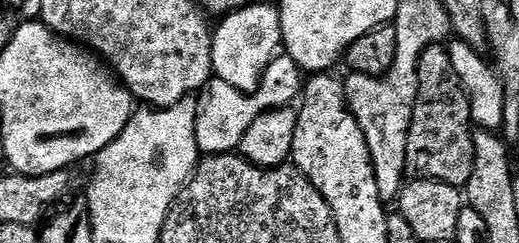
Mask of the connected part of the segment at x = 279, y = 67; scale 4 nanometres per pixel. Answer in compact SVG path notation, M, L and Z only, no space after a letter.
M278 55L265 69L265 79L256 93L244 93L231 83L214 76L206 83L196 98L197 118L195 119L195 139L202 154L232 153L247 135L247 127L255 123L260 113L269 109L284 109L292 106L303 92L303 70L297 66L295 59L287 55Z

